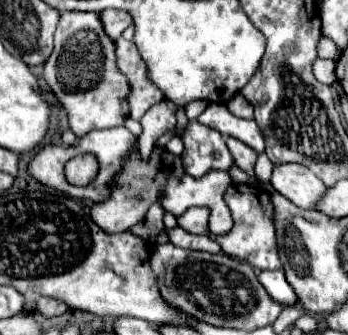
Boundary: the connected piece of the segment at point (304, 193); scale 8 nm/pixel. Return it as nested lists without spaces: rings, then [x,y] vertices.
[[[297,162],[273,166],[273,188],[295,206],[307,210],[315,210],[317,198],[325,192],[325,184],[309,168]]]

